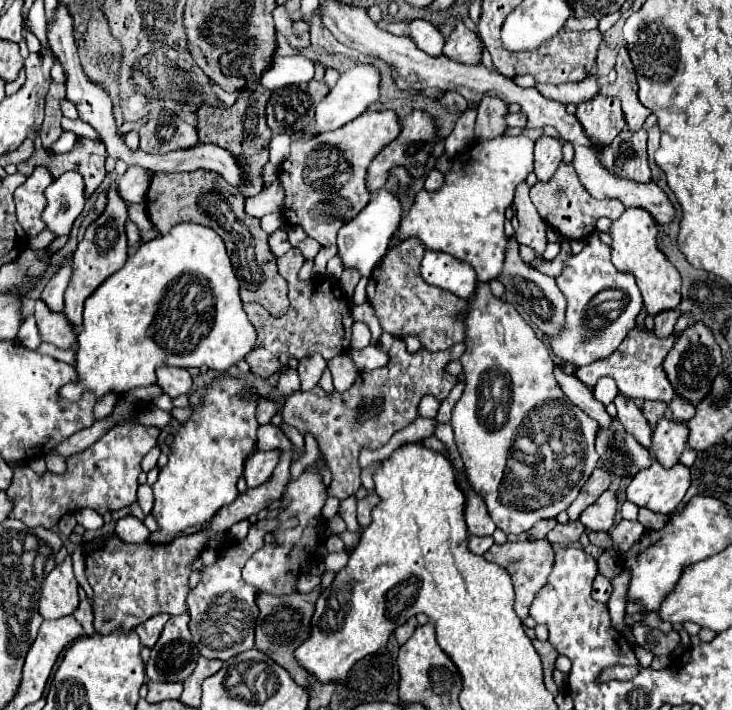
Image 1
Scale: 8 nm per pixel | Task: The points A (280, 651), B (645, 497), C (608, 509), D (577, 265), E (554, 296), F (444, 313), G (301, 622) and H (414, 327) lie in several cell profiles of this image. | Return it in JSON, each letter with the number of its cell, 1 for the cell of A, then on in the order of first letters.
{"A":1,"B":2,"C":3,"D":4,"E":5,"F":6,"G":1,"H":6}

